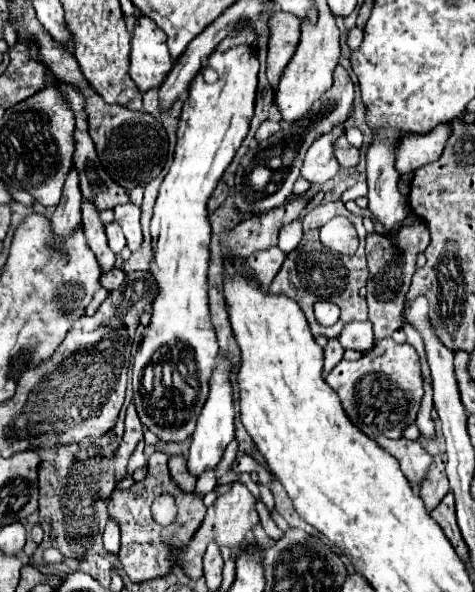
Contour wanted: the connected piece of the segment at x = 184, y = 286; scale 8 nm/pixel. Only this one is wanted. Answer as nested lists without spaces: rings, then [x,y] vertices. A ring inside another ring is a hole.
[[[242,22],[236,26],[236,34],[224,38],[208,58],[206,68],[216,70],[218,80],[210,84],[202,78],[202,72],[192,80],[180,116],[174,162],[160,186],[150,224],[150,274],[158,284],[158,294],[152,302],[148,332],[144,332],[140,352],[132,362],[134,406],[142,426],[162,442],[184,442],[194,434],[186,466],[196,478],[216,468],[226,446],[234,440],[230,366],[218,356],[218,340],[208,310],[210,224],[206,220],[206,202],[240,148],[254,114],[260,68],[254,42],[256,34],[248,28],[248,22]]]

